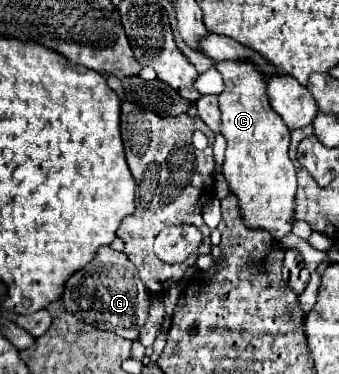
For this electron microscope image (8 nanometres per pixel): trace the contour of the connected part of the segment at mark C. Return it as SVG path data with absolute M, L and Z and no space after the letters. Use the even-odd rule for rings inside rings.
M221 60L215 70L223 74L225 90L219 94L223 114L221 134L227 140L223 174L231 192L239 198L239 208L247 224L265 228L273 238L281 240L289 234L293 222L293 198L297 190L295 166L289 158L291 130L271 108L267 96L267 78L251 60Z

